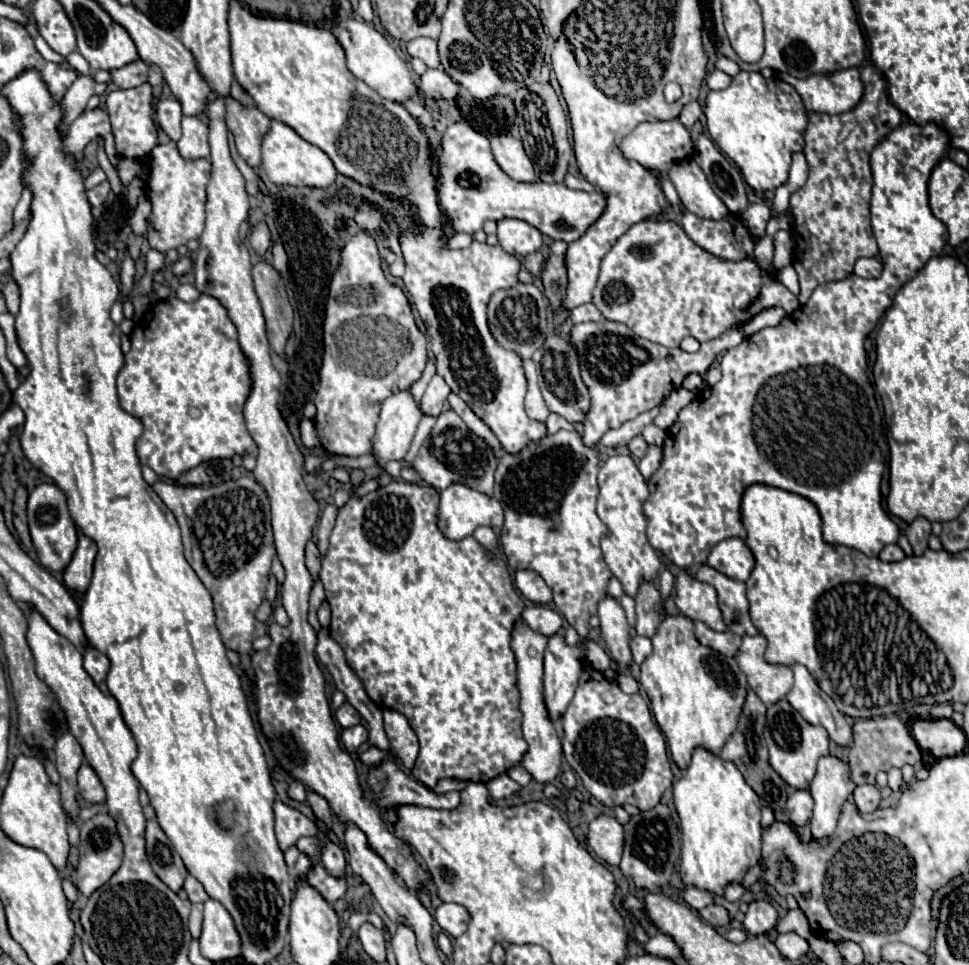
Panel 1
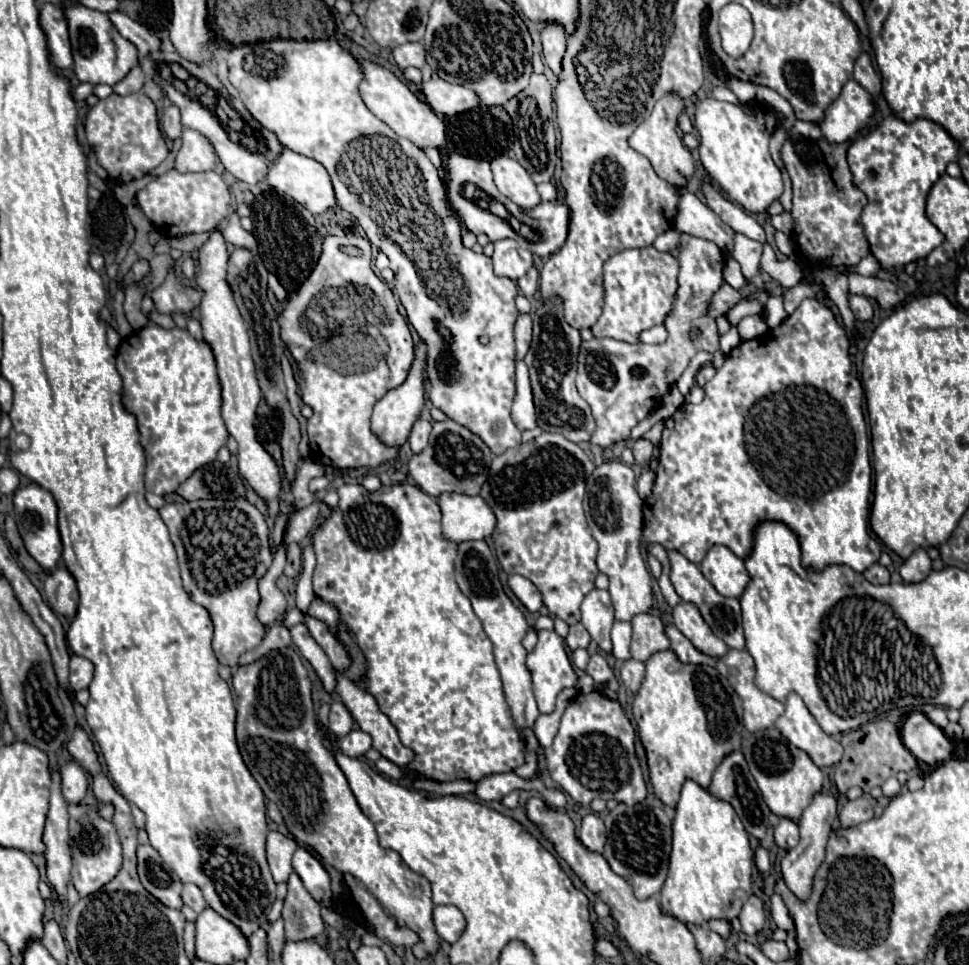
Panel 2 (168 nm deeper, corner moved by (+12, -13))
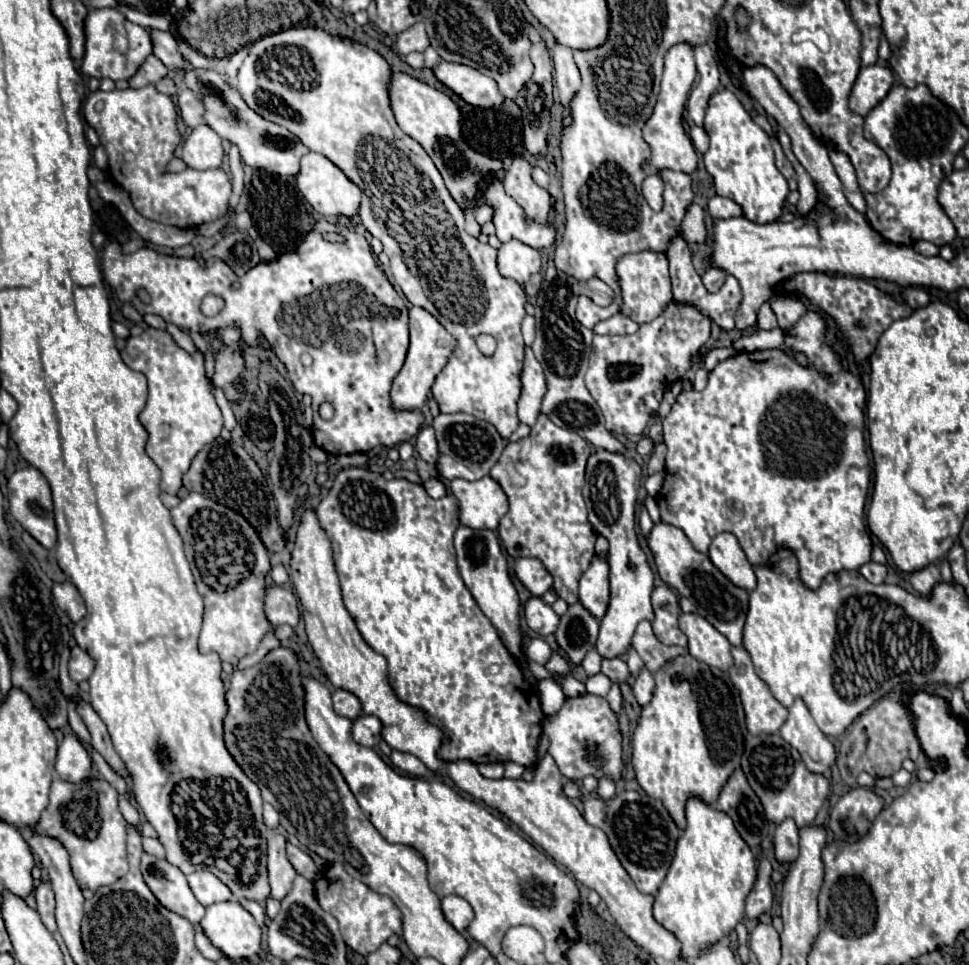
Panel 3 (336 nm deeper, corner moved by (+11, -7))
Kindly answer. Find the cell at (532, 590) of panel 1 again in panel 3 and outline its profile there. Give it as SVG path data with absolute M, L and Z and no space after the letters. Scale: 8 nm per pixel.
M521 557L515 563L515 573L519 577L519 581L531 591L531 595L541 597L545 591L551 589L553 579L549 577L549 573L545 571L545 567L541 565L541 561L531 559L531 557Z

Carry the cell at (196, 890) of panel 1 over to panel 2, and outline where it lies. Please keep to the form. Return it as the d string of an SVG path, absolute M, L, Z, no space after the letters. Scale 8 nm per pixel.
M186 883L186 885L184 885L182 899L184 899L184 905L192 907L196 913L200 913L200 911L204 911L204 909L208 907L208 903L206 903L200 887L196 887L194 883Z

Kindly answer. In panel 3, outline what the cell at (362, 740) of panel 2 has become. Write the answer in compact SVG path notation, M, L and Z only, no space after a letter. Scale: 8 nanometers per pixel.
M361 715L353 721L353 741L365 747L375 747L381 741L381 721L373 715Z

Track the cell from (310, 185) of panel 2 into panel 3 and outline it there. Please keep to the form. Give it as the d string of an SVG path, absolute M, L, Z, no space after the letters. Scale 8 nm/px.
M305 153L301 157L299 173L295 175L297 189L303 193L307 203L321 215L347 215L353 217L357 213L357 205L361 201L361 191L345 177L345 173L335 167L325 155L321 153Z

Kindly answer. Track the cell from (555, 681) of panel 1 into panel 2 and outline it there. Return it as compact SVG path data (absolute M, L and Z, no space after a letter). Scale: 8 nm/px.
M538 629L538 643L528 655L528 671L532 673L534 695L542 713L552 713L556 697L562 689L574 687L578 677L564 649L564 639L556 631Z

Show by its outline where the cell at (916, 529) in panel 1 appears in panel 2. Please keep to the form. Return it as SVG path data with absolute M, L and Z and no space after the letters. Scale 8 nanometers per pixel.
M924 549L914 551L912 557L908 557L900 567L900 575L902 575L904 583L920 583L930 573L932 573L932 561Z

